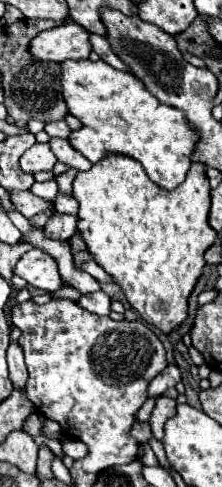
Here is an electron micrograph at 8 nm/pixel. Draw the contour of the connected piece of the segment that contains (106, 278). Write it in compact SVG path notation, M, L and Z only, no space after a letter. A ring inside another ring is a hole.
M91 260L91 262L85 262L85 264L83 264L83 270L89 272L89 274L91 274L95 280L99 280L99 282L105 282L105 284L107 284L107 282L113 282L113 278L111 278L97 262L93 262L93 260Z

